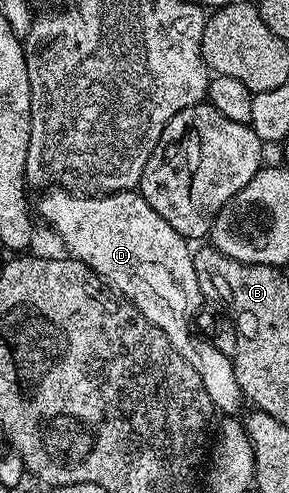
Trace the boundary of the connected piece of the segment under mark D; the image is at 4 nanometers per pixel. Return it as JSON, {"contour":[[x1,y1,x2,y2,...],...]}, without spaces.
{"contour":[[47,188,42,191,43,194,39,198,39,210,37,206,37,214,43,218,47,218,47,222,53,229,59,233,59,238,68,246,70,257,77,258,79,261,86,264,86,266,93,272,97,272,99,277,115,291,116,294,122,294,123,297,130,300,131,303,137,307,141,312,141,316,145,316,145,320,149,320,157,328,161,328,161,332,165,332,165,336,169,340,169,344,173,344,173,348,187,361,193,368,193,372,197,372,197,376,201,376,201,384,205,384,205,392,209,395,212,407,216,411,220,410,220,415,223,416,235,416,240,412,239,409,245,406,245,399,241,392,241,384,237,384,237,376,235,375,235,364,232,355,225,352,217,352,217,348,213,348,213,344,207,341,206,337,202,333,197,332,196,327,193,325,193,318,191,322,191,314,198,315,200,313,199,305,205,302,201,288,197,284,197,272,193,268,193,250,190,246,188,239,184,238,182,234,179,234,167,223,161,216,157,216,157,212,153,212,153,208,150,204,144,200,143,195,135,190,117,190,113,194,100,194,98,196,84,196,79,192,72,192,69,190,60,190,58,188]]}

